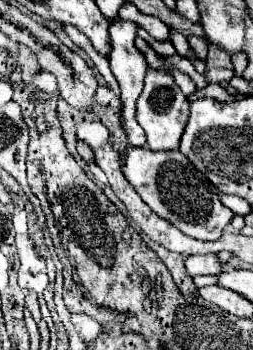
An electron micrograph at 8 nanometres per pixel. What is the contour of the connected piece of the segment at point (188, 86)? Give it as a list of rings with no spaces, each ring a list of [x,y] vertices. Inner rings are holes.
[[[172,69],[172,75],[174,75],[174,79],[176,79],[176,85],[186,93],[186,97],[190,97],[190,95],[196,91],[194,81],[192,81],[186,73],[182,73],[182,71],[178,71],[178,69]]]

